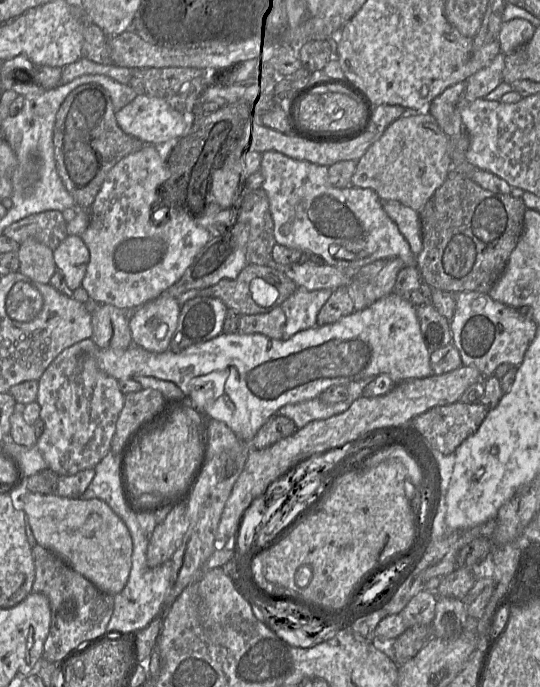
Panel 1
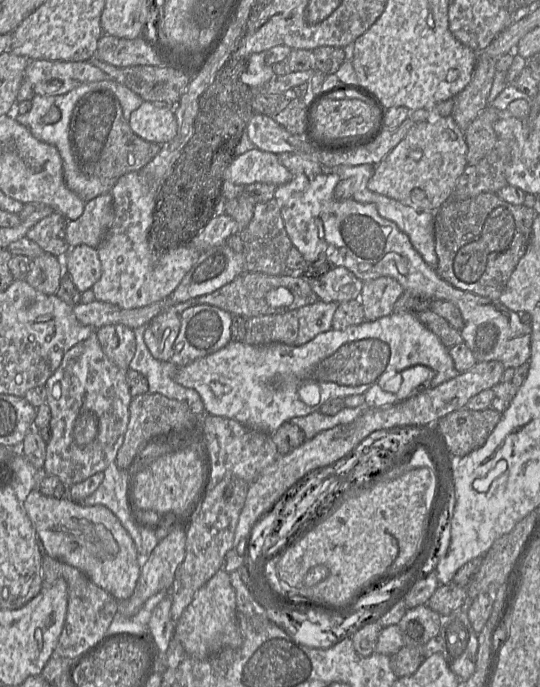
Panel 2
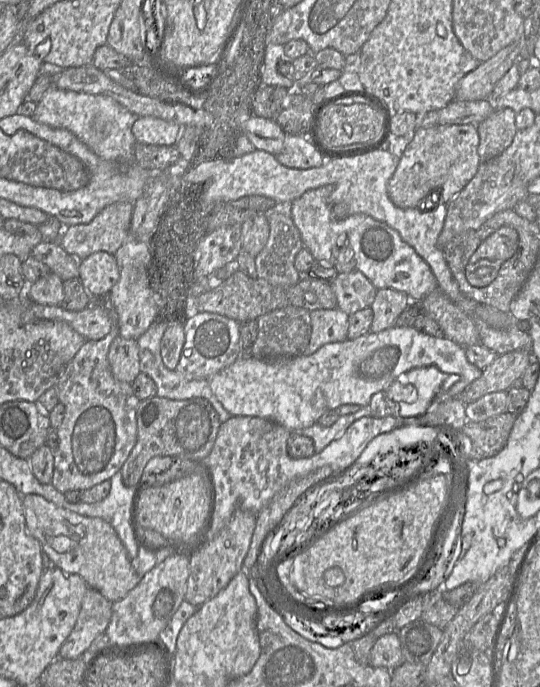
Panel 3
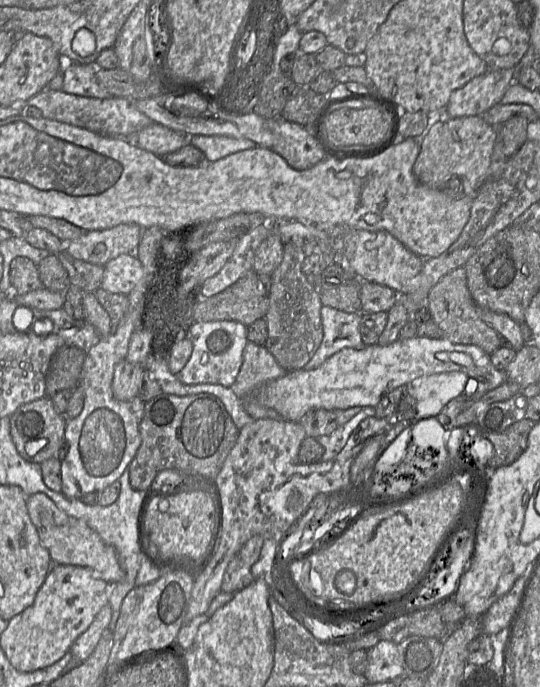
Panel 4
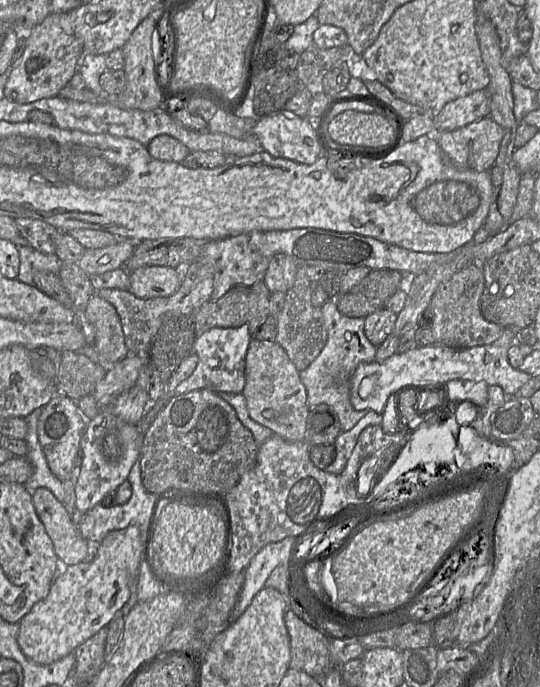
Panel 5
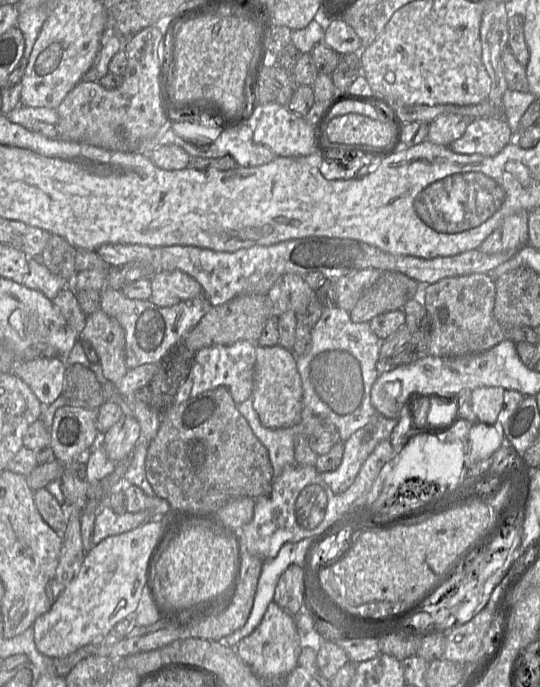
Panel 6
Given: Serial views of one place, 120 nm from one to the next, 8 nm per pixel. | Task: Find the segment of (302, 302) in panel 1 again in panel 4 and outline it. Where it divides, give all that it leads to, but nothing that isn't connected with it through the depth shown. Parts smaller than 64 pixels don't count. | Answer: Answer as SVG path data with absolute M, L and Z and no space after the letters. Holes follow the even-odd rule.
M322 305L320 309L323 339L303 370L321 366L329 357L344 348L364 347L359 325L362 313L348 313Z

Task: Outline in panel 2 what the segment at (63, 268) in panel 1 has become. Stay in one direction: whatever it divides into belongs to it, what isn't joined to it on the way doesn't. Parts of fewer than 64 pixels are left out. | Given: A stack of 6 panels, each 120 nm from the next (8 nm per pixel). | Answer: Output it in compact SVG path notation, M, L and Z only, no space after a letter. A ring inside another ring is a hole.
M78 245L65 253L66 273L80 293L90 290L101 277L101 262L96 248Z

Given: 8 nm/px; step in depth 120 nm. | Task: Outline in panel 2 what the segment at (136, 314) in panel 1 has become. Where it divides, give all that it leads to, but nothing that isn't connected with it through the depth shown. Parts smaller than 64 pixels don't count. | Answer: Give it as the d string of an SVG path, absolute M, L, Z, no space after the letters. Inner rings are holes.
M174 309L161 312L149 322L144 332L144 341L155 359L171 360L180 325L180 315Z

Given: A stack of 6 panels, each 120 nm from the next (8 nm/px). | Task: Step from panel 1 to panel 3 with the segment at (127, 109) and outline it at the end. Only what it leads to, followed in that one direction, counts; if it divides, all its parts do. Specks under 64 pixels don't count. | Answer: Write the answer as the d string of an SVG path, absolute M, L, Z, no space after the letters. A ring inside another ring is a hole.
M151 116L139 117L132 126L137 143L158 146L174 146L180 125Z

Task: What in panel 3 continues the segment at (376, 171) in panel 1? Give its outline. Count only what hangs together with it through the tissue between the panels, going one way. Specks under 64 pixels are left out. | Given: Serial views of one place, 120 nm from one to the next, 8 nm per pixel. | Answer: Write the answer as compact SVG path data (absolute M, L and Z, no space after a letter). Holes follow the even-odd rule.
M451 124L451 125L430 125L430 126L418 126L415 130L414 134L412 135L411 139L407 143L404 148L403 153L400 156L399 163L395 172L393 173L392 177L389 179L387 184L387 193L389 198L392 202L401 207L401 208L419 208L423 210L433 210L430 208L426 208L424 206L425 201L427 199L428 203L431 203L436 200L436 205L448 205L449 202L468 184L468 182L475 176L477 173L479 166L481 165L482 161L478 154L478 147L479 147L479 134L475 124Z

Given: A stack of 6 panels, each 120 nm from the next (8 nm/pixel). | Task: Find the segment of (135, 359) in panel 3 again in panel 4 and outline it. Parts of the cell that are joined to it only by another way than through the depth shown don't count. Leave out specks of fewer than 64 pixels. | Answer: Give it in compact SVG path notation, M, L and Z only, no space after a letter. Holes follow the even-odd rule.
M126 359L116 364L112 382L114 398L118 401L130 401L139 395L145 369Z

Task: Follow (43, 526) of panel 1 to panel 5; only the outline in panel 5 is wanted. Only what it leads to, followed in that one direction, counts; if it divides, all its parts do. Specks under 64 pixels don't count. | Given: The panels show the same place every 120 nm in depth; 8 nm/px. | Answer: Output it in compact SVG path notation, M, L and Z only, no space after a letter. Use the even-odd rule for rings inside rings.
M46 488L32 492L35 511L50 537L57 557L67 566L89 562L96 554L96 545L81 534L64 504Z

